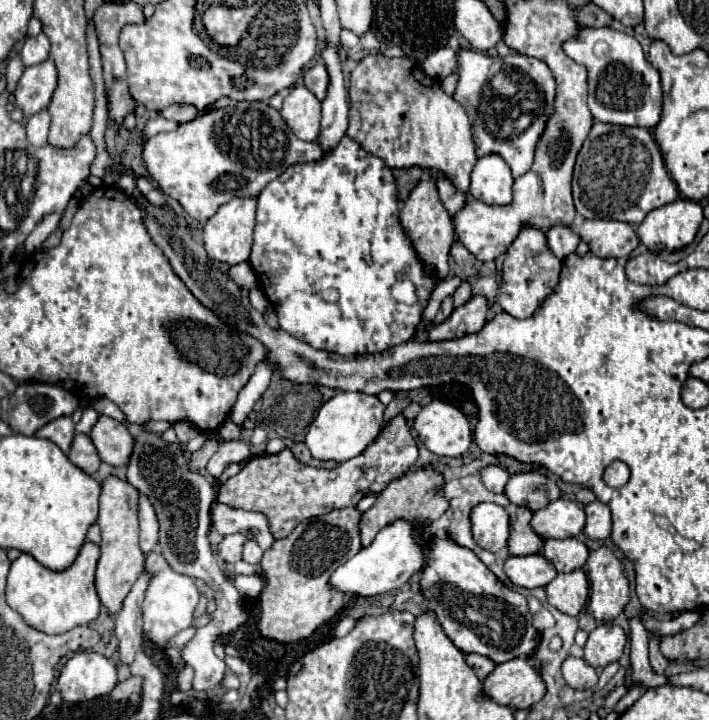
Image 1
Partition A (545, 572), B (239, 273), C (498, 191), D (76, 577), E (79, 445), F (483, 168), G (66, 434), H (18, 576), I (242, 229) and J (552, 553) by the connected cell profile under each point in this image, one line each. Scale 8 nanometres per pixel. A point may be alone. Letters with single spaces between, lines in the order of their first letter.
A
B
C F
D H
E
G
I
J

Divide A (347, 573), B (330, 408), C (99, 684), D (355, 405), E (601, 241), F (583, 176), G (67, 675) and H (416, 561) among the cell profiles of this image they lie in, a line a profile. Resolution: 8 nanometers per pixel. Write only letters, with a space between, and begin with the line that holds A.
A H
B D
C G
E
F

